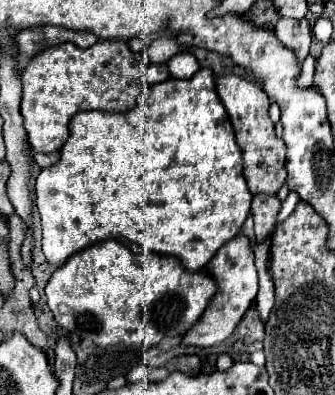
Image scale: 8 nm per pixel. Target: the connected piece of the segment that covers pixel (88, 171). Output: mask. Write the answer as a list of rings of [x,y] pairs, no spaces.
[[[201,68],[197,74],[193,74],[189,80],[165,80],[161,84],[153,84],[149,86],[137,100],[135,108],[123,112],[123,114],[115,114],[115,112],[77,112],[71,122],[69,122],[69,138],[65,142],[65,146],[61,148],[61,160],[53,166],[41,168],[37,180],[35,180],[35,192],[37,192],[37,210],[41,214],[41,226],[43,226],[43,238],[41,238],[41,246],[43,252],[47,256],[47,260],[53,266],[61,266],[69,256],[73,256],[75,252],[97,244],[101,240],[121,240],[127,242],[135,248],[143,248],[147,252],[155,252],[155,254],[165,254],[165,256],[175,256],[177,260],[181,260],[181,266],[185,266],[191,272],[197,272],[201,268],[205,268],[205,264],[213,258],[213,254],[225,244],[229,242],[233,236],[239,234],[245,218],[249,216],[249,208],[251,208],[251,192],[247,188],[247,182],[243,178],[243,158],[241,158],[241,150],[235,142],[235,134],[227,116],[225,106],[221,104],[217,90],[215,90],[215,74],[209,68]]]

